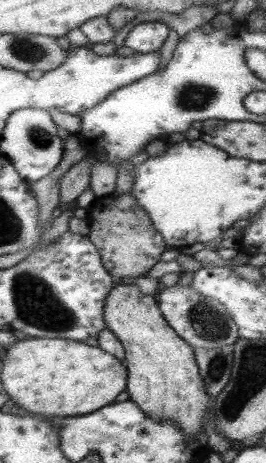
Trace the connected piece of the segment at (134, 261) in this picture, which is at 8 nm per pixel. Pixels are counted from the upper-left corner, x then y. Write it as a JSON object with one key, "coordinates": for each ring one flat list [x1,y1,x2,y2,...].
{"coordinates":[[131,192,97,198,88,211,87,220,92,228,90,238,98,245,106,267,118,282,147,275,149,270,160,261,167,244,153,226,147,212,137,204,135,194]]}

